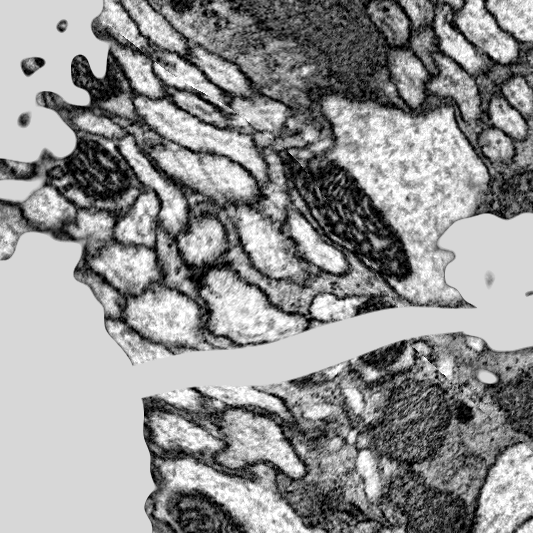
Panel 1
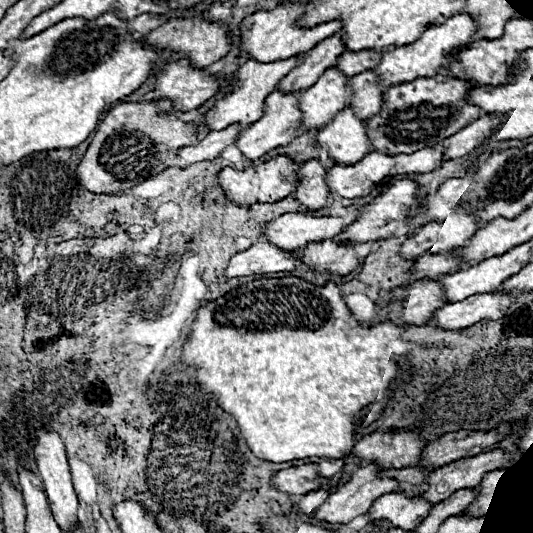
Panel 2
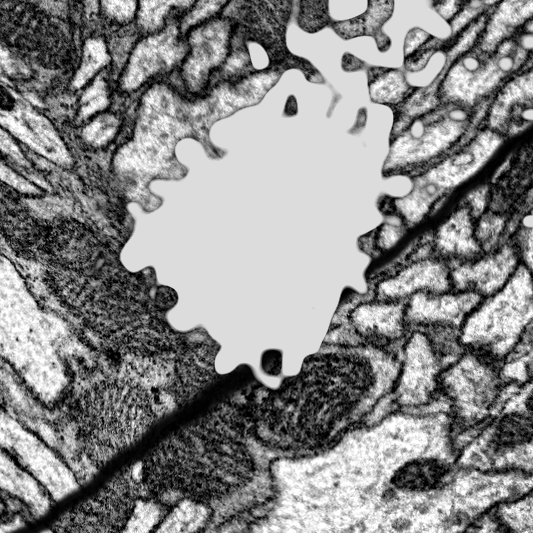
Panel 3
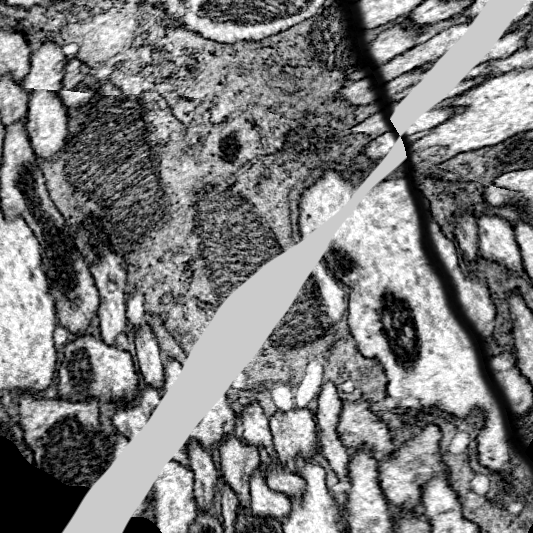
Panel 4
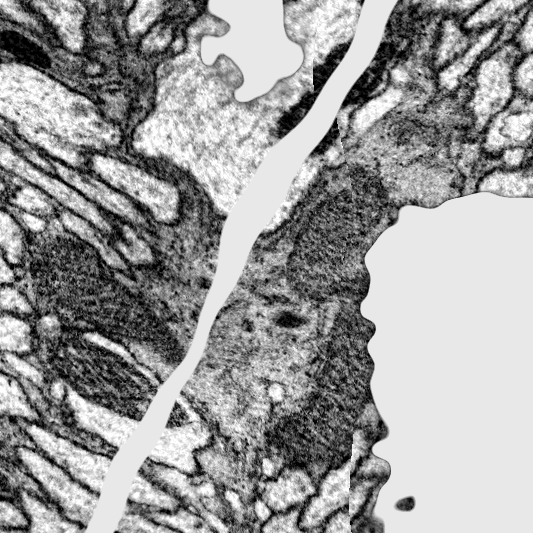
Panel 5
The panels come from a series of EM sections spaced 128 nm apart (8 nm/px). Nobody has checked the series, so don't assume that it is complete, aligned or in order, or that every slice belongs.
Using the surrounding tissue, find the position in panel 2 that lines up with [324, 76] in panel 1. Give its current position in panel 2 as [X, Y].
[393, 379]

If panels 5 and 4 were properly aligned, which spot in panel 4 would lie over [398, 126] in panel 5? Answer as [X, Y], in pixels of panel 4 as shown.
[336, 396]

